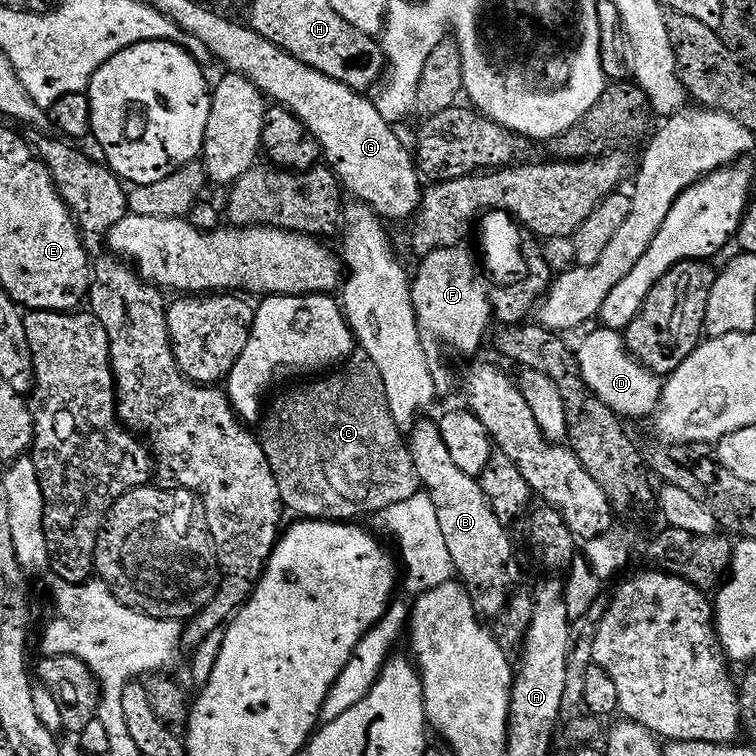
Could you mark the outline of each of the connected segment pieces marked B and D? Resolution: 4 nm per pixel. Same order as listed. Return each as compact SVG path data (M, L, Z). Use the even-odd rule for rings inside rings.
M428 418L417 419L406 436L408 449L414 458L414 470L418 470L418 478L423 491L428 492L432 499L446 546L452 556L455 573L470 594L471 604L475 608L476 615L484 620L487 618L494 620L508 604L508 599L516 586L514 584L520 576L514 544L507 530L509 527L505 521L500 520L494 514L479 479L470 474L462 474L462 470L458 470L458 466L450 458L450 450L446 450L446 442L442 442L439 423L435 419L424 419Z
M597 327L597 332L592 332L578 347L578 359L580 362L580 373L586 382L586 386L590 392L606 402L606 406L610 406L616 411L616 415L621 418L627 416L646 416L655 413L660 407L660 394L662 391L661 377L655 372L650 372L642 367L639 362L628 353L628 346L624 342L623 335L615 328Z

